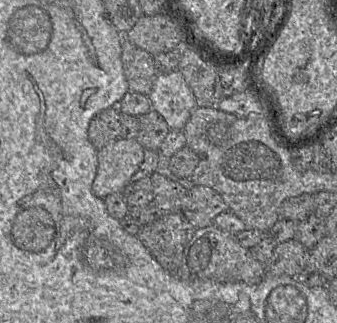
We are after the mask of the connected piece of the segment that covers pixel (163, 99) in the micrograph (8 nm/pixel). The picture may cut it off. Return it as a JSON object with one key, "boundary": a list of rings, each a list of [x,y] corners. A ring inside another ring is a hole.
{"boundary":[[[179,70],[157,74],[147,96],[151,108],[163,117],[171,130],[183,130],[196,108],[194,95]]]}

